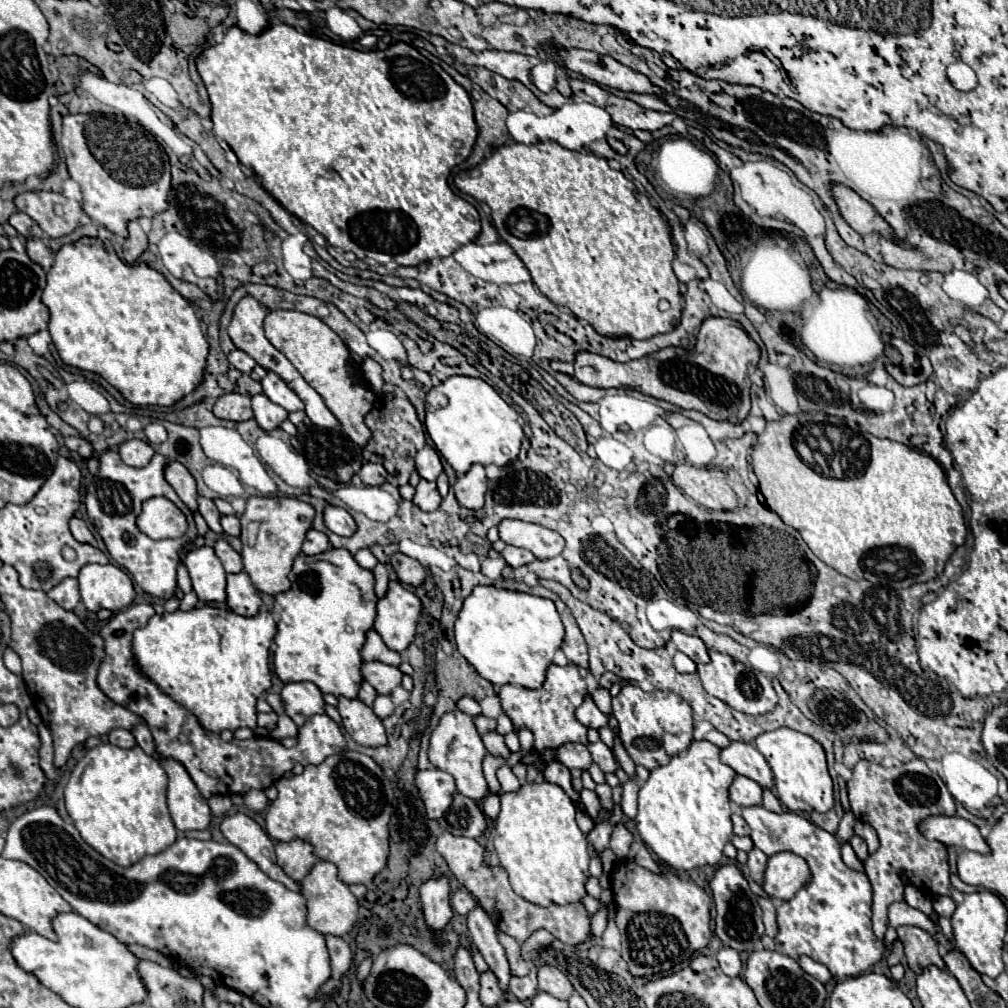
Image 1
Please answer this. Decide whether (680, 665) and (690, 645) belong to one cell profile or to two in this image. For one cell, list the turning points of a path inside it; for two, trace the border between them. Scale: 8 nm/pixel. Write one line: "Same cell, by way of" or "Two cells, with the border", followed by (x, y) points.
Two cells, with the border (674, 650), (683, 652), (684, 654), (686, 654), (686, 656), (689, 656), (697, 665)

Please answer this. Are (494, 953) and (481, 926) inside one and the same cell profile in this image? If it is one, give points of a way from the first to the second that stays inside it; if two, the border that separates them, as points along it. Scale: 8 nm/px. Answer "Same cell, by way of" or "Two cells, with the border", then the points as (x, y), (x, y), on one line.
Same cell, by way of (489, 939)

